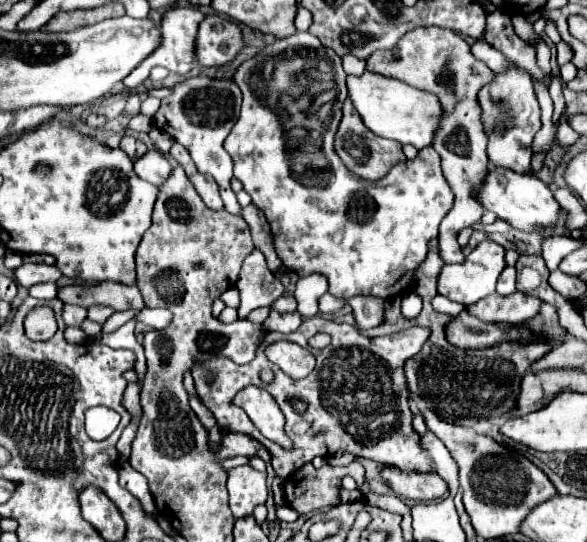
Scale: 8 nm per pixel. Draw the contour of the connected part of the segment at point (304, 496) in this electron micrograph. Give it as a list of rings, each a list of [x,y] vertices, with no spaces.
[[[358,460],[344,468],[332,468],[326,464],[320,470],[306,464],[286,480],[286,500],[302,516],[324,506],[336,506],[340,504],[340,480],[346,474],[356,480],[358,489],[365,482],[365,470]]]

